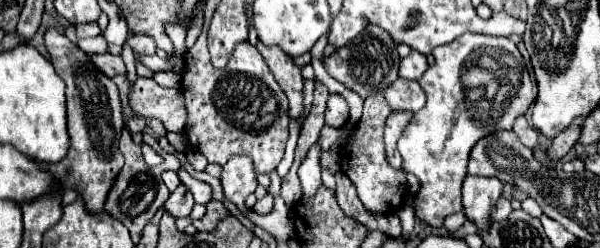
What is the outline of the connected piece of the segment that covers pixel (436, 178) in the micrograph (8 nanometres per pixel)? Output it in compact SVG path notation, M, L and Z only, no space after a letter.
M470 33L432 51L436 63L418 81L428 101L418 113L414 113L398 141L398 151L404 159L402 171L416 175L420 181L416 217L432 227L442 227L448 215L462 211L460 187L466 177L466 163L474 143L490 131L512 129L514 119L524 115L536 99L536 87L526 69L486 71L472 63L470 57L482 57L486 51L504 51L504 55L520 57L516 45L506 37Z

